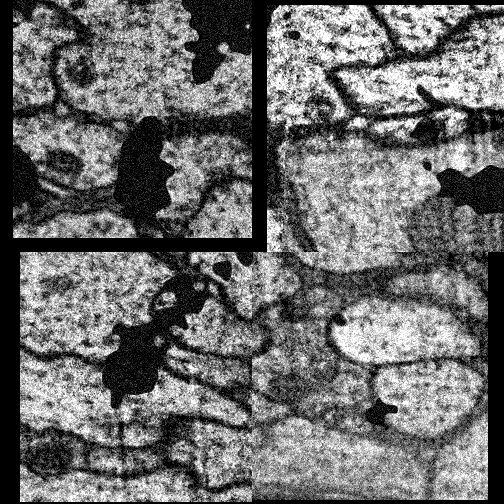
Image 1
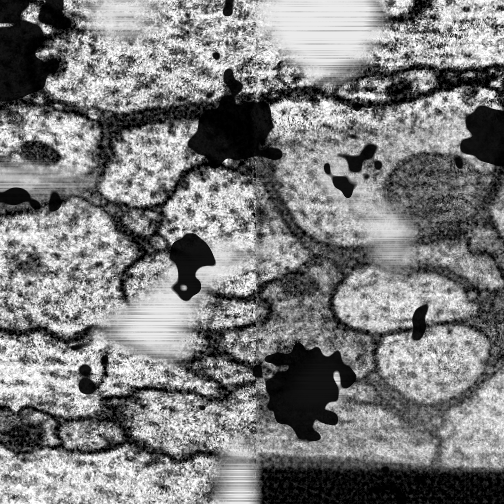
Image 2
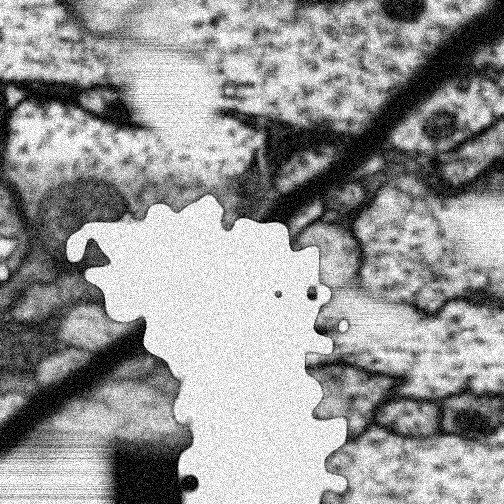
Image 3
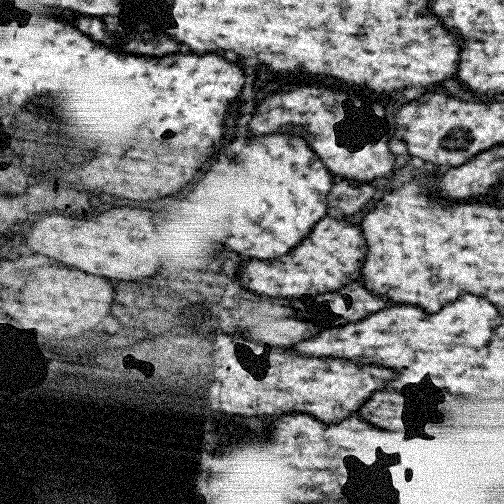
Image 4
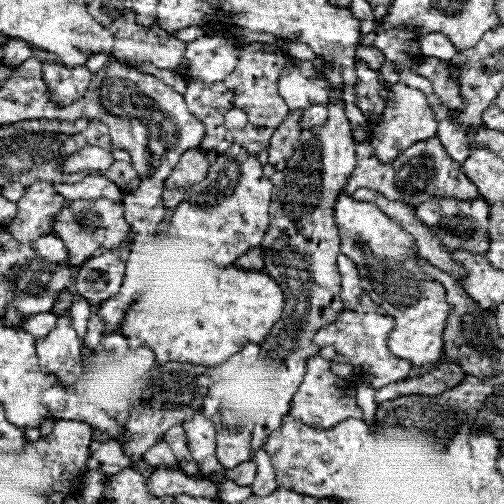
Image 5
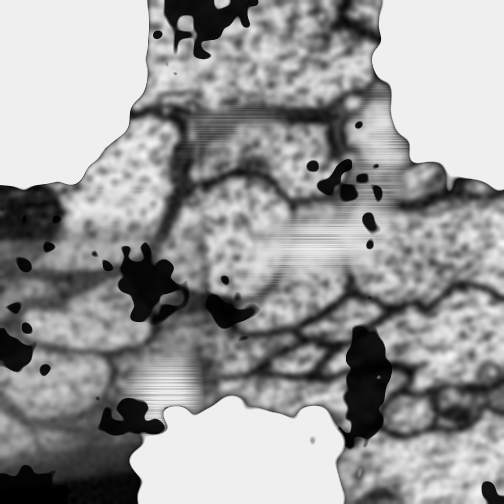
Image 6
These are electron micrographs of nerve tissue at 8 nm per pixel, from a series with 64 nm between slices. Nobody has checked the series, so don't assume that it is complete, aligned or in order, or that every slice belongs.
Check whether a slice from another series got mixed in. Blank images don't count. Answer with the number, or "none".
5

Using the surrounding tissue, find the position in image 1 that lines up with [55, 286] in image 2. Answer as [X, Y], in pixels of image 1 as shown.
[83, 308]

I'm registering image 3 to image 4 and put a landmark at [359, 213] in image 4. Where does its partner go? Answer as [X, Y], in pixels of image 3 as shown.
[352, 214]

